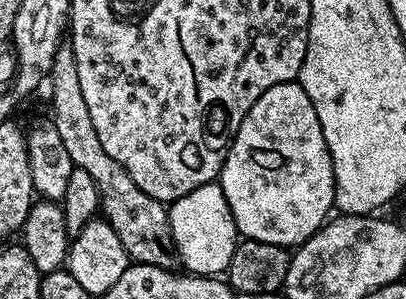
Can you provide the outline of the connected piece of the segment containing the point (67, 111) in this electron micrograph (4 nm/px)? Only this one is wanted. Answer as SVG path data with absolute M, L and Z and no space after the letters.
M61 44L53 56L49 86L51 82L51 111L49 117L61 135L69 160L73 160L75 168L85 168L89 176L93 176L93 184L97 184L99 205L102 217L121 240L128 259L135 264L149 264L157 268L175 270L180 265L179 253L173 240L173 228L169 224L168 207L153 196L141 192L137 184L133 184L128 172L109 152L101 140L97 140L97 132L93 128L93 120L89 120L89 107L85 105L85 95L81 92L81 79L77 76L77 56L70 45Z

